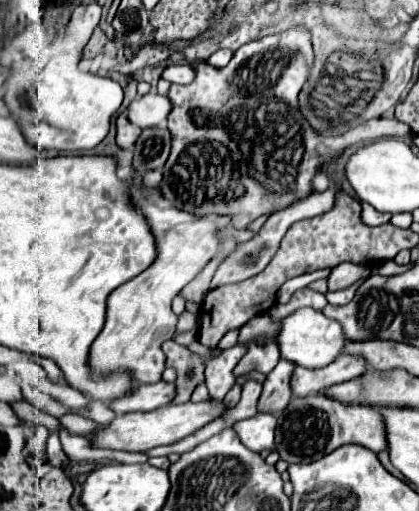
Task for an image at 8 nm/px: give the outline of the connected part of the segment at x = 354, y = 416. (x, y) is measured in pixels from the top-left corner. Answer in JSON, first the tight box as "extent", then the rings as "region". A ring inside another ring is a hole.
{"extent":[276,395,386,463],"region":[[[308,395],[292,399],[278,417],[276,451],[288,463],[312,463],[348,443],[370,447],[376,453],[386,451],[386,427],[382,415],[370,407],[340,405],[324,395]]]}

